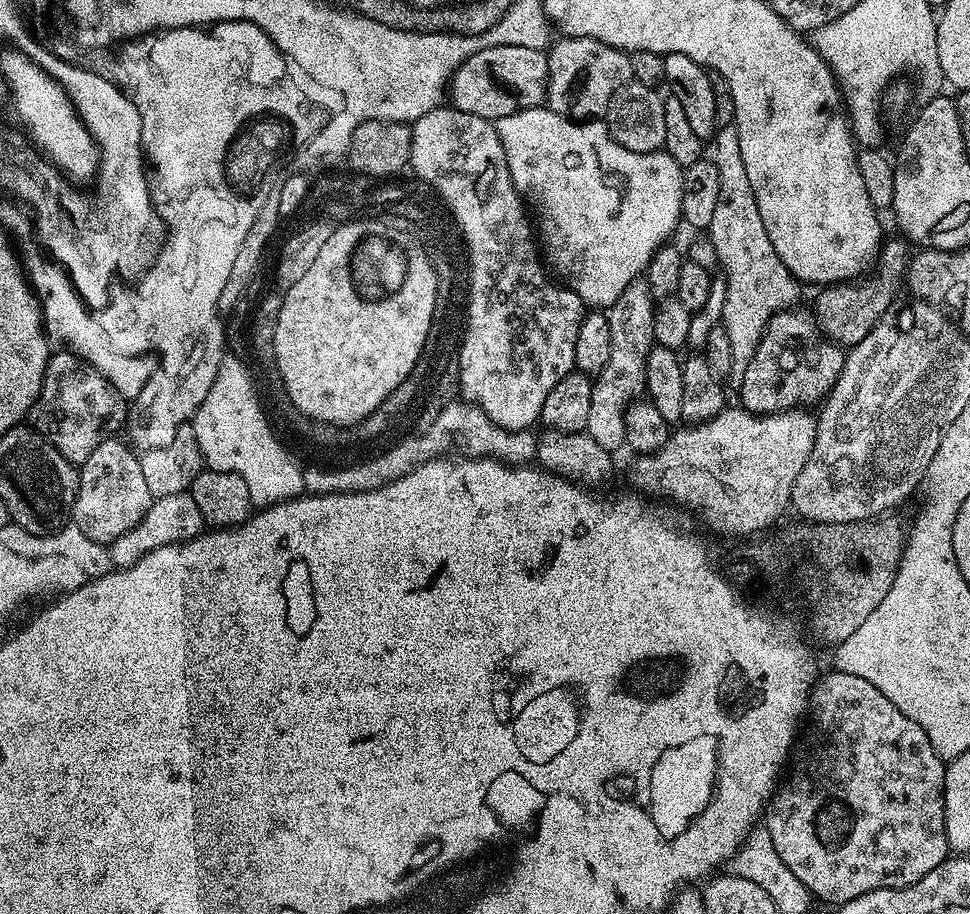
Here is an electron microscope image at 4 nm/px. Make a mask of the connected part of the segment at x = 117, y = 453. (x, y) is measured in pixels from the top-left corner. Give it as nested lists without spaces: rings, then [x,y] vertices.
[[[120,438],[103,440],[94,454],[79,465],[80,485],[72,503],[70,520],[82,534],[86,534],[86,538],[105,546],[142,522],[154,499],[146,486],[146,477],[142,475],[139,455],[125,444]]]

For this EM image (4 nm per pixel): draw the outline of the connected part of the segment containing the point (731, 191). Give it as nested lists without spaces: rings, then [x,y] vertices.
[[[735,123],[717,127],[710,144],[710,158],[718,166],[718,206],[714,206],[714,218],[710,239],[723,268],[726,282],[726,306],[722,327],[730,334],[730,346],[734,353],[732,376],[744,375],[750,358],[758,350],[758,342],[768,329],[770,318],[787,312],[800,296],[802,285],[782,266],[782,258],[774,254],[770,234],[762,226],[760,203],[754,198],[750,174],[746,174],[746,162],[742,162],[742,146],[738,146],[738,130]]]

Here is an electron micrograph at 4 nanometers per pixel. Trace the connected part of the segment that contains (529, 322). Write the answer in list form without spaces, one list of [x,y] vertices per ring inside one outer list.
[[[441,106],[422,114],[411,129],[416,168],[444,192],[448,203],[456,209],[456,216],[471,241],[472,259],[475,260],[471,331],[464,348],[464,388],[467,388],[468,396],[484,404],[489,418],[498,426],[510,430],[531,429],[532,423],[535,425],[540,419],[542,406],[546,406],[546,394],[550,394],[550,390],[576,367],[574,342],[578,342],[578,328],[586,305],[566,286],[548,281],[549,273],[534,239],[534,224],[510,178],[497,125],[469,112]]]

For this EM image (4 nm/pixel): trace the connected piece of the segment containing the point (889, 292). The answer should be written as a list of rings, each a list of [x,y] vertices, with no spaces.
[[[887,239],[881,245],[878,257],[880,276],[867,277],[863,282],[844,281],[841,284],[823,287],[819,291],[821,293],[817,296],[816,304],[812,308],[821,333],[831,342],[843,348],[856,345],[893,307],[892,302],[898,292],[899,284],[901,287],[907,275],[910,259],[910,252],[906,250],[907,243],[903,239],[900,240],[888,241]]]

